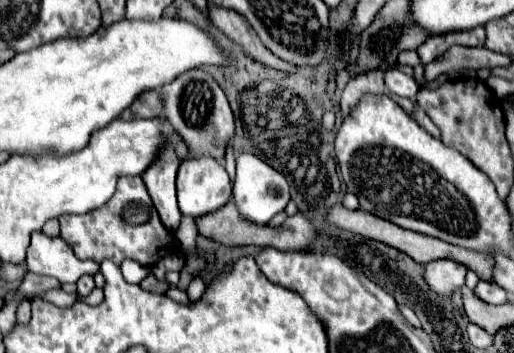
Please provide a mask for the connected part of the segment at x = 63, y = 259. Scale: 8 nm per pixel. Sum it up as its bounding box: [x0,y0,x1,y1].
[26,231,100,283]

